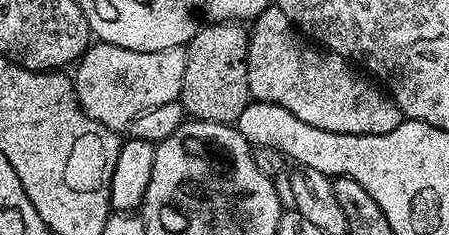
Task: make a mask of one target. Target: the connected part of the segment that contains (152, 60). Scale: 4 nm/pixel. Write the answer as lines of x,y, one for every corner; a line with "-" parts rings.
94,41
73,68
74,91
89,119
121,132
129,128
138,115
175,102
181,96
185,64
186,53
181,47
140,53
120,45

